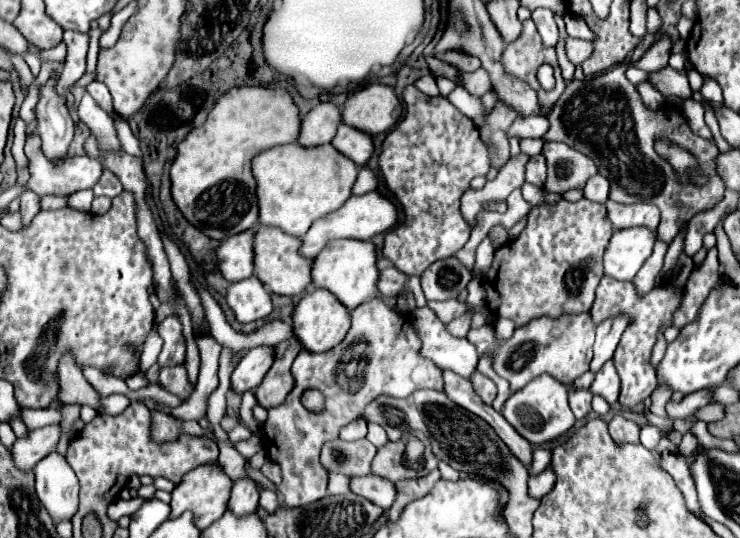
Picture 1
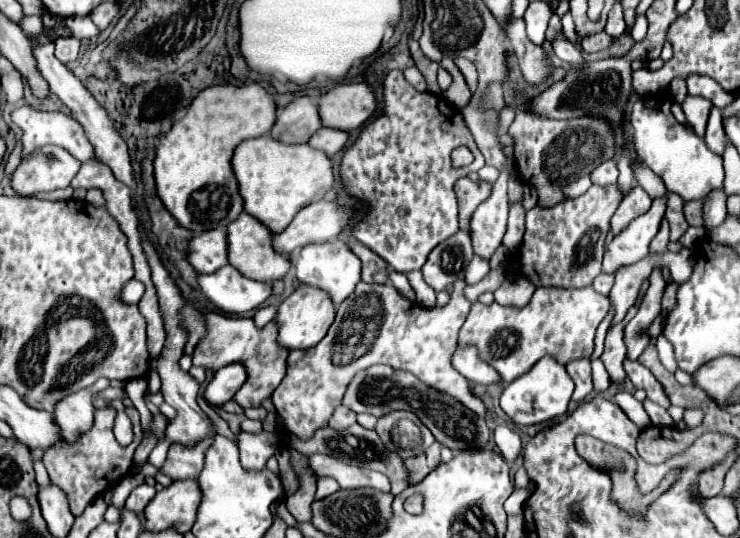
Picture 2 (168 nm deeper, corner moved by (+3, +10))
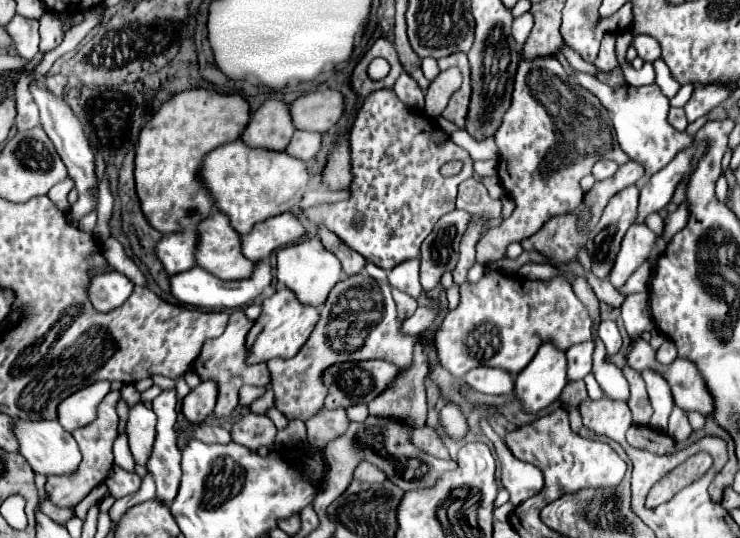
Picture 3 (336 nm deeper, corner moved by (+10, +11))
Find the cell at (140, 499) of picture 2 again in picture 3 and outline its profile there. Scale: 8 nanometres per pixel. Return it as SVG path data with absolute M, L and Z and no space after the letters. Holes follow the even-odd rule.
M112 465L108 477L104 479L106 487L108 487L108 493L114 497L114 499L120 499L128 493L134 493L138 491L138 485L140 485L140 477L134 473L134 471L126 471L118 465Z

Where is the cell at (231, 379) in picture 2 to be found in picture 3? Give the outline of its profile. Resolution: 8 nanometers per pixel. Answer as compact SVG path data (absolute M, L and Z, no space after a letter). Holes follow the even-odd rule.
M212 381L200 383L196 389L192 389L184 399L182 399L182 415L188 423L200 425L206 421L206 417L212 415L214 405L216 405L216 385Z

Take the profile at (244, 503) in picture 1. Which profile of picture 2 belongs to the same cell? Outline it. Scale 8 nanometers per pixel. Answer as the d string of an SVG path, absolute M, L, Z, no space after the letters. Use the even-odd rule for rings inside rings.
M273 432L261 434L239 434L239 456L245 470L263 470L269 456L279 448L279 436Z

